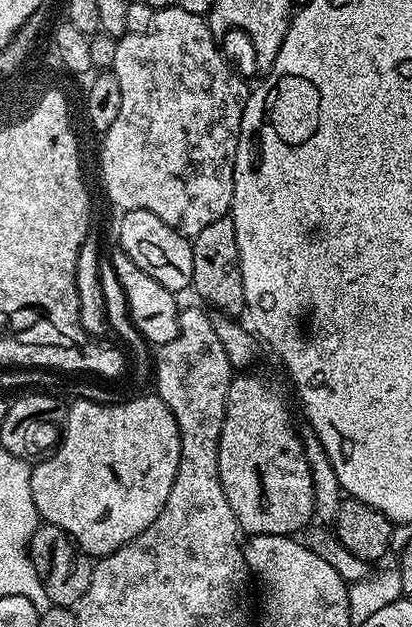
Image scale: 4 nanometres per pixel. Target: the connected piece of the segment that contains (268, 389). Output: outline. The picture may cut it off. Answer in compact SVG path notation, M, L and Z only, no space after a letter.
M239 372L229 384L225 420L219 441L219 475L221 488L225 488L225 500L233 508L233 516L239 521L244 535L286 534L295 536L312 521L313 476L309 472L309 460L305 460L305 448L299 439L297 422L291 419L291 410L275 386L270 386L259 374Z

